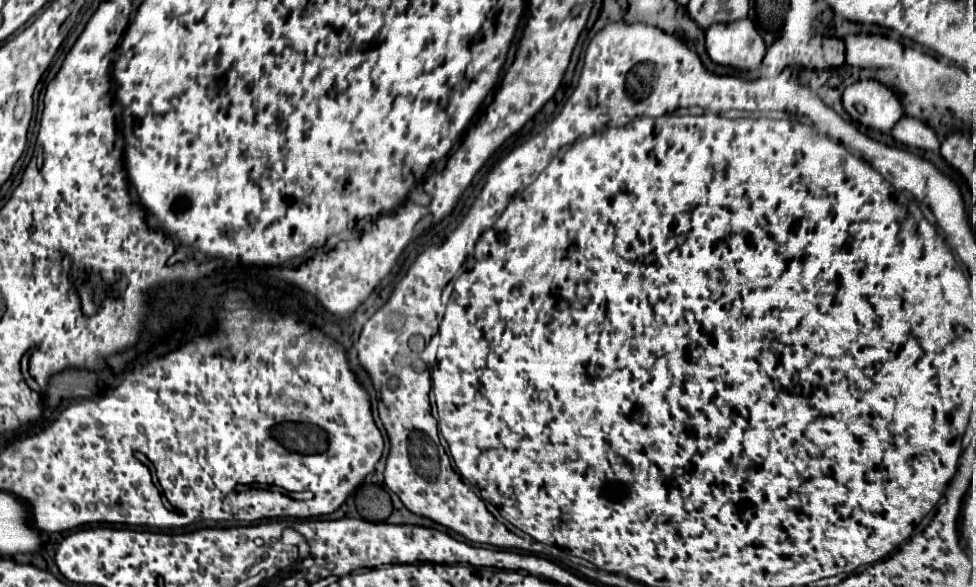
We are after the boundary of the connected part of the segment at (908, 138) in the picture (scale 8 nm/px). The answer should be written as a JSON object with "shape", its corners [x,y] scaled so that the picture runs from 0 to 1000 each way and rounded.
{"shape":[[[926,196],[926,203],[922,203],[922,210],[918,210],[918,216],[914,220],[914,233],[930,250],[939,250],[939,254],[955,254],[961,257],[963,240],[957,227],[955,216],[951,216],[949,210]]]}

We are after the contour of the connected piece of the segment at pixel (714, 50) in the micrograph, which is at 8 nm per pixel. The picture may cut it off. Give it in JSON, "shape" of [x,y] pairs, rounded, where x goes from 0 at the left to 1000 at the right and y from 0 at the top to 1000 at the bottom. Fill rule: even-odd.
{"shape":[[[768,32],[734,39],[723,49],[723,87],[732,107],[758,121],[775,118],[785,90],[785,73]]]}

